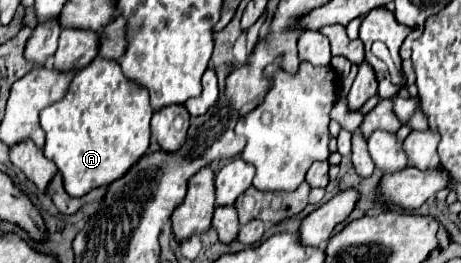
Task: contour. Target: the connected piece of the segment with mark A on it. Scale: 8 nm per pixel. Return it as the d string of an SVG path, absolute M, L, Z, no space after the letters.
M97 56L73 76L65 98L41 112L41 128L47 134L43 152L57 164L65 190L83 196L95 186L109 186L121 178L147 152L151 116L147 88L135 88L115 60Z

